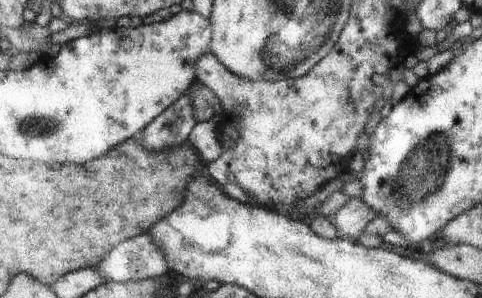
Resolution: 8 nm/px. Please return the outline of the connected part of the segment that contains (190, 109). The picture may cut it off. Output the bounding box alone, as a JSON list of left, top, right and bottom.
[136,91,196,152]

